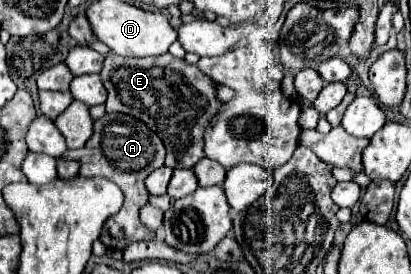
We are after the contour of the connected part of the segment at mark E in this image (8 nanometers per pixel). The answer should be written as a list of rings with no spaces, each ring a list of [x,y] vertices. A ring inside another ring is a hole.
[[[110,52],[104,60],[100,78],[108,90],[106,110],[130,114],[130,116],[146,122],[146,126],[150,126],[150,130],[154,130],[166,146],[166,166],[192,168],[204,156],[202,154],[202,142],[204,142],[202,134],[204,134],[206,126],[210,124],[210,116],[216,114],[216,110],[222,102],[216,96],[214,82],[210,78],[206,78],[206,74],[202,74],[198,70],[198,66],[190,66],[184,60],[174,58],[172,54],[162,54],[162,56],[154,56],[154,58],[122,58],[122,56],[116,56],[114,52]]]

